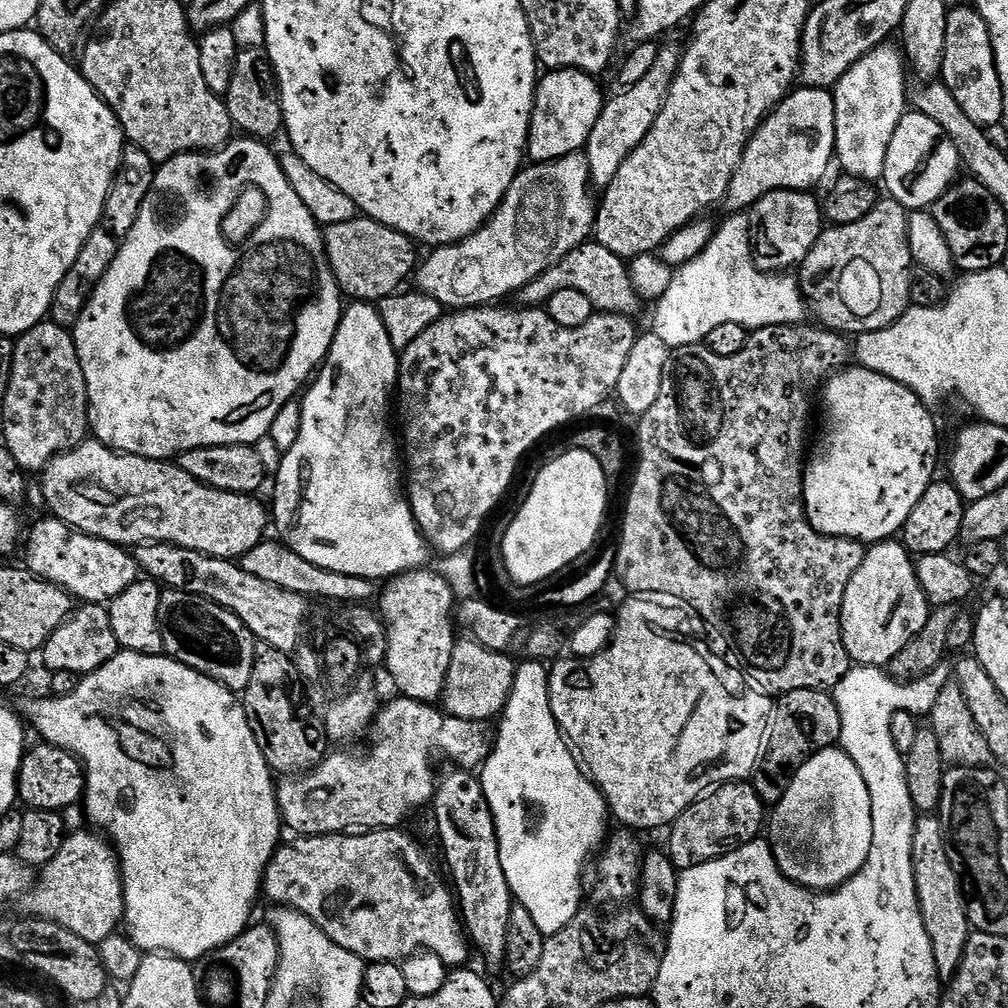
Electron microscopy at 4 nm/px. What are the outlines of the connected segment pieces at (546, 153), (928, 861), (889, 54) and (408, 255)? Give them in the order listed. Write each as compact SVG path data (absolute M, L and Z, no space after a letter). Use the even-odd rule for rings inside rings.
M558 68L544 75L539 77L536 86L526 149L527 159L537 164L581 151L587 145L594 122L598 122L606 103L606 96L600 93L596 85L595 75L576 68Z
M924 814L917 819L912 865L922 922L930 936L931 950L934 951L937 979L941 983L948 984L964 960L965 946L971 936L972 928L968 922L968 906L964 903L964 891L960 879L954 866L950 866L950 854L946 854L944 820L938 817L936 814Z
M885 42L867 52L835 86L836 101L836 155L843 171L850 176L863 180L879 181L884 174L886 150L890 148L890 138L894 138L894 130L898 130L898 122L904 117L904 72L906 76L906 60L901 49Z
M357 218L350 222L338 222L329 224L323 229L324 253L328 256L328 264L336 275L336 281L340 284L341 293L345 297L356 302L379 302L387 296L393 295L401 287L404 279L411 277L418 268L418 256L416 260L417 245L408 236L382 226L378 222L367 218Z

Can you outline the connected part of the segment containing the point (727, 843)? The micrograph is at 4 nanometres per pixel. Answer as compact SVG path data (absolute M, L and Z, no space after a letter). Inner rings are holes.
M751 783L721 784L695 800L670 826L666 851L678 870L702 866L727 852L733 852L761 835L766 820L766 806L761 803Z

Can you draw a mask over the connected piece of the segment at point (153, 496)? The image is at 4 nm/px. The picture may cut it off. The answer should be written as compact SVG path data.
M95 438L85 439L74 450L50 461L42 473L42 479L44 500L55 519L63 520L78 532L97 536L111 544L176 544L186 550L216 556L220 560L235 561L254 550L254 546L258 546L267 533L264 531L268 528L268 516L255 495L211 488L190 478L190 474L186 474L179 463L126 456L123 452L112 451Z

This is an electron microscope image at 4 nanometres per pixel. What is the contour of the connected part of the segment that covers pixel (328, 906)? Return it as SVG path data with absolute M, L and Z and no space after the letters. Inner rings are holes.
M378 828L375 830L364 830L361 831L359 834L337 834L335 836L306 836L303 838L296 838L296 841L294 841L293 844L286 844L287 843L285 843L283 846L277 847L276 853L272 855L272 860L270 861L270 863L268 863L268 869L264 872L264 883L262 885L262 892L265 897L268 895L269 898L273 900L271 902L273 905L295 908L297 912L301 912L303 916L305 916L306 918L310 918L312 921L314 921L314 923L316 923L316 925L319 926L319 928L322 929L322 931L324 931L324 933L326 934L326 938L330 938L332 941L334 941L335 944L337 944L338 946L342 946L342 950L350 950L350 954L354 954L358 958L362 958L365 962L371 962L373 964L390 964L393 962L403 962L407 960L409 957L415 956L425 951L432 952L433 955L441 959L444 965L467 965L464 963L466 963L468 960L468 952L470 953L470 944L469 941L466 939L466 933L465 929L462 927L461 917L458 915L458 904L457 901L454 899L453 889L449 887L449 885L446 883L445 877L442 875L442 872L442 877L440 877L439 870L436 869L430 861L428 861L427 854L424 853L423 850L420 849L419 846L416 845L415 842L407 836L406 833L404 833L404 830L401 830L400 828Z

